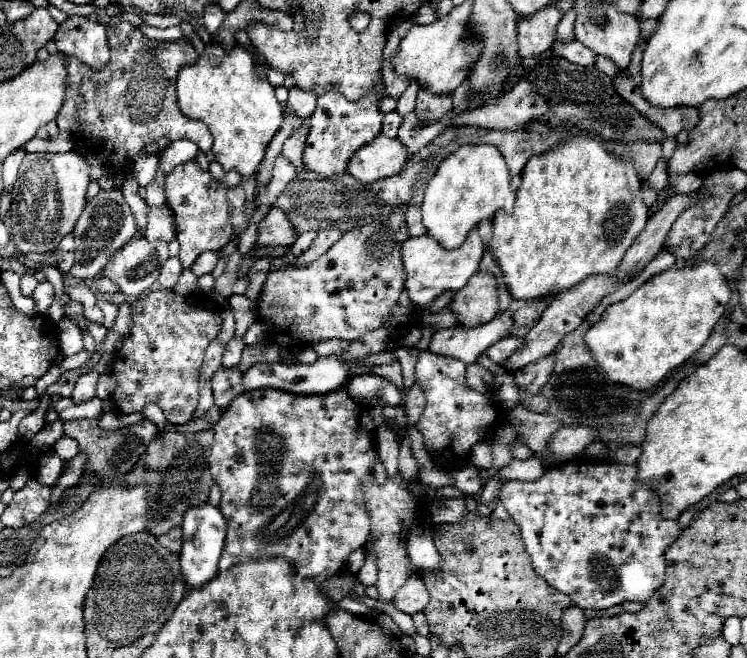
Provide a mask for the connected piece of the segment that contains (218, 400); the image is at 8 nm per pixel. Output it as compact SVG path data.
M219 368L215 376L211 378L211 386L213 386L213 396L215 396L215 406L219 408L227 408L235 396L243 394L241 374L237 370Z

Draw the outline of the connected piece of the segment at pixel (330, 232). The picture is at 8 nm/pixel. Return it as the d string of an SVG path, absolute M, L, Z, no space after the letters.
M337 228L319 230L315 242L311 244L311 248L309 248L307 252L303 252L303 254L299 256L299 262L297 262L297 264L311 264L311 262L317 260L321 254L325 254L341 236L343 236L343 232L337 230Z

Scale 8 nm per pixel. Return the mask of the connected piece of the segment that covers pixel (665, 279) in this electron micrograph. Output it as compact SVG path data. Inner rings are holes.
M711 260L683 270L671 268L639 286L627 300L611 304L583 340L607 382L649 390L705 344L729 298L731 288Z

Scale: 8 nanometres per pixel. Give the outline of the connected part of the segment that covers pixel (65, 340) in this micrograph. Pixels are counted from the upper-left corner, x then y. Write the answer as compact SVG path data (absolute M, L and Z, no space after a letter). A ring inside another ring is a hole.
M63 318L57 324L57 330L59 330L59 346L65 352L65 356L71 356L71 354L77 354L79 350L83 350L83 334L73 320Z

